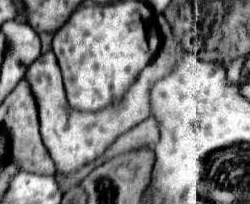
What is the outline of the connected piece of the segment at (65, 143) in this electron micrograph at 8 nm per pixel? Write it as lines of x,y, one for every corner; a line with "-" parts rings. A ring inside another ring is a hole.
166,27
164,29
164,43
162,49
158,51
158,55
150,61
148,67
142,69
142,73
138,75
138,79
132,83
132,87
126,91
126,95
108,105
102,111
92,111
92,113
82,113
82,111
74,111
64,95
64,85
62,85
62,73
60,73
60,65
56,61
56,55
52,51
48,51
46,55
40,55
34,65
28,67
26,71
26,79
32,87
32,93
36,95
38,101
38,113
40,113
40,135
42,141
52,157
52,161
56,163
56,173
58,175
72,175
76,171
80,171
82,167
90,165
92,161
100,159
106,149
126,131
130,131
134,125
146,121
152,115
152,107
150,107
150,89
152,85
166,77
168,73
172,73
176,69
176,65
182,61
182,55
188,49
184,47
184,43
180,39
174,37
172,29

